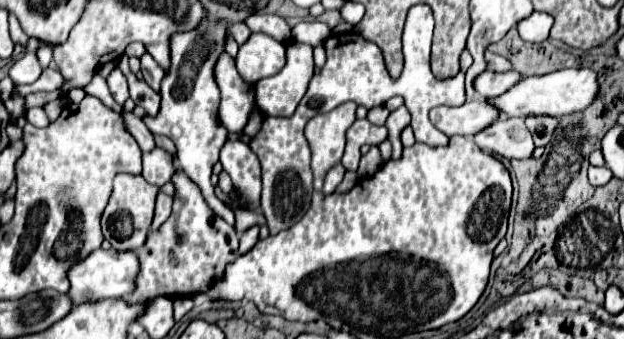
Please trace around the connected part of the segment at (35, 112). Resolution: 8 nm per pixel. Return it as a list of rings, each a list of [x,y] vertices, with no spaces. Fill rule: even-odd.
[[[42,107],[28,109],[26,119],[28,119],[34,127],[48,127],[48,125],[50,125],[50,121],[48,121],[48,117],[46,117],[46,113],[44,113],[44,109],[42,109]]]

